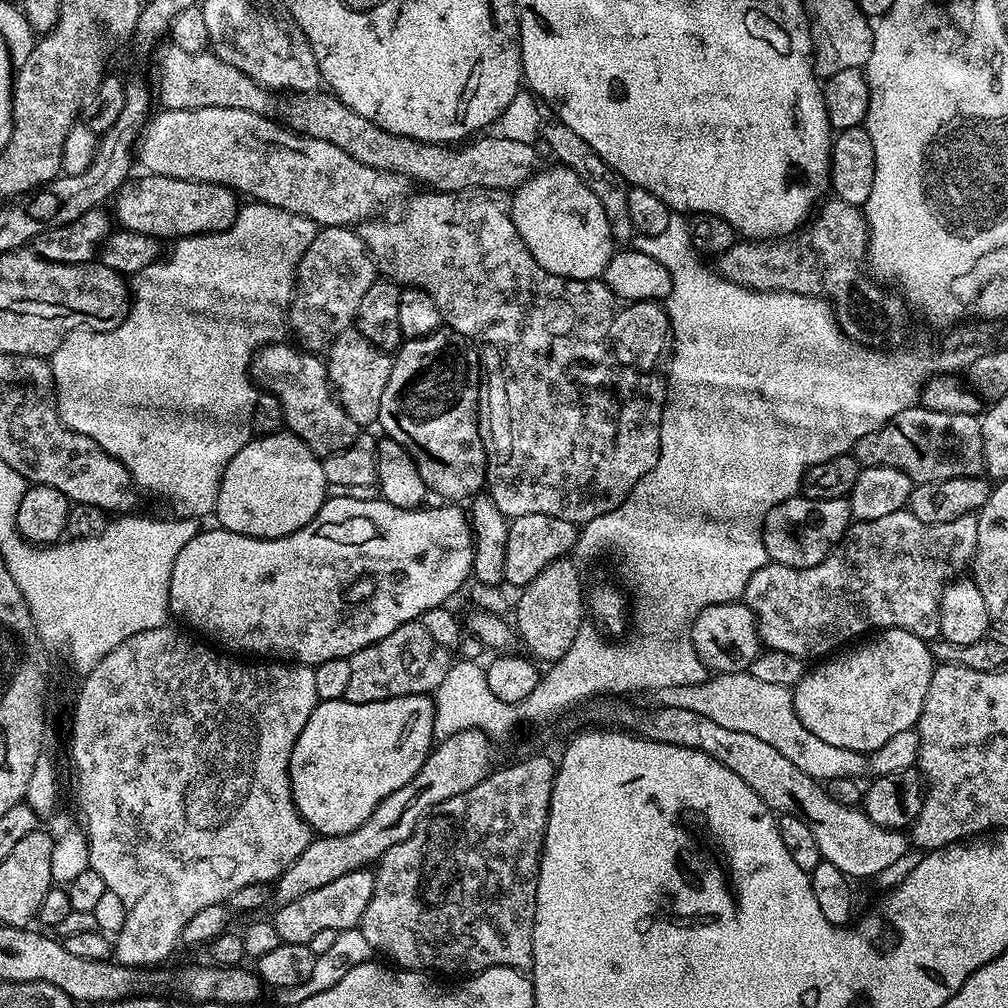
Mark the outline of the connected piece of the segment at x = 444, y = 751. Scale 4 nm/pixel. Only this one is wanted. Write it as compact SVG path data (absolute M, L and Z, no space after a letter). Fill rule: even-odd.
M477 728L462 730L446 740L439 741L428 753L426 762L418 770L418 774L414 774L414 778L410 782L406 782L406 786L402 786L402 790L391 792L374 810L374 814L370 814L370 818L366 818L366 822L362 822L362 826L358 826L358 830L341 836L320 836L313 839L312 843L306 846L306 850L302 850L302 854L298 854L298 858L294 858L294 862L280 875L280 879L275 881L275 903L277 905L288 904L294 898L302 898L302 894L310 894L310 890L318 890L318 886L326 886L326 882L334 882L334 878L342 878L342 874L350 874L359 868L375 865L387 848L402 842L413 832L416 823L428 809L435 804L446 802L446 798L454 798L474 786L478 786L478 782L482 782L488 777L490 771L488 743L490 743L488 733L479 732Z

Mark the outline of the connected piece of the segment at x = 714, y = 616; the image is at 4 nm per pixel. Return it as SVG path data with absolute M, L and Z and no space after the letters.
M743 602L706 606L696 613L691 625L692 648L700 660L716 674L747 672L756 656L762 652L760 629L756 626L756 615Z

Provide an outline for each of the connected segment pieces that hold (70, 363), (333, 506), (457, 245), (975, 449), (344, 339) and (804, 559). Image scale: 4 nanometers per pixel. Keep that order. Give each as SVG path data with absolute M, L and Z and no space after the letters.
M248 202L236 213L234 222L221 232L206 232L198 236L182 236L163 258L157 258L141 272L135 273L130 284L130 307L128 316L114 330L109 332L93 332L90 336L75 336L68 333L64 341L56 347L50 357L52 377L56 383L56 408L60 411L60 421L75 432L86 434L109 452L115 460L121 460L132 475L133 485L137 489L145 488L148 492L157 492L164 500L169 500L184 518L204 518L204 515L215 513L216 499L220 489L220 479L224 467L253 439L252 419L254 418L254 402L258 388L253 383L249 372L252 357L263 346L279 341L286 332L288 305L292 302L292 293L296 287L296 266L302 254L314 242L318 226L310 218L296 220L298 214L284 216L286 210L272 212L274 205L259 202Z
M332 494L327 497L324 501L324 505L318 510L316 517L311 520L311 522L305 528L299 528L296 532L291 532L288 536L279 536L276 540L259 540L256 536L243 536L237 532L228 532L225 528L219 526L213 526L212 529L207 532L207 530L201 530L196 533L194 538L190 538L190 542L186 542L186 546L182 546L182 554L178 554L178 558L174 562L174 570L170 574L170 590L168 591L168 610L173 617L185 616L194 627L200 632L205 632L209 636L207 639L221 640L225 644L227 651L232 654L244 654L240 652L257 652L257 657L260 658L283 658L285 661L299 661L299 663L307 664L309 666L315 666L326 662L327 660L343 660L349 656L353 656L358 650L362 650L366 646L370 646L374 642L378 642L378 638L386 638L386 634L390 634L394 630L398 630L398 626L402 626L406 622L411 620L419 620L420 615L426 610L431 608L439 608L441 606L447 605L449 603L448 599L463 586L467 580L470 580L472 576L472 526L467 515L464 516L459 512L459 507L456 506L444 506L448 508L428 508L429 506L421 506L418 508L399 508L394 506L390 502L386 502L382 499L375 500L365 500L363 498L357 498L355 500L355 495L352 494Z
M435 190L429 191L427 194L429 196L418 197L417 200L405 210L404 220L380 220L384 218L373 218L363 221L363 223L359 225L358 231L360 237L364 239L364 243L368 245L368 251L372 254L372 261L376 264L377 273L379 273L381 277L395 280L396 283L401 286L411 286L413 288L426 290L430 294L430 298L434 298L434 303L438 306L441 321L443 321L451 331L465 336L469 342L475 345L480 353L482 376L486 381L486 440L490 445L488 448L488 474L486 477L487 495L491 496L494 506L498 506L498 510L502 510L502 514L509 518L525 516L526 514L550 514L551 516L562 518L571 524L583 526L590 523L594 518L598 518L602 514L614 510L623 500L625 500L625 498L627 498L634 485L642 479L643 476L650 474L650 470L654 470L654 466L660 457L660 423L662 422L662 414L664 413L664 402L668 398L666 373L670 367L670 349L673 347L672 326L668 323L667 311L665 311L659 303L651 300L638 300L619 304L616 295L605 286L603 279L600 278L594 280L567 280L565 276L550 274L550 270L538 266L538 262L534 258L534 254L530 254L526 242L522 242L522 238L514 226L511 215L509 215L505 209L503 212L503 210L488 197L491 195L457 194L455 192L438 192Z
M921 406L894 414L878 430L858 438L854 455L866 468L890 466L902 470L913 485L941 484L950 478L980 476L985 471L980 420L970 414L940 413Z
M354 326L333 338L331 344L327 345L327 352L328 380L336 399L356 424L375 425L380 418L382 390L386 390L386 382L390 382L393 357L374 347Z
M803 494L778 502L764 519L764 545L769 561L791 568L818 566L844 539L854 517L847 499L815 500Z

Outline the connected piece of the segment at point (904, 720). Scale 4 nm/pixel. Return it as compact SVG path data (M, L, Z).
M886 628L868 639L860 642L865 644L857 643L852 646L857 648L849 647L844 650L849 652L841 651L817 663L820 664L817 668L809 667L804 677L791 689L794 710L802 724L810 730L810 734L818 734L818 738L822 738L822 742L830 742L830 746L861 754L874 753L886 745L894 734L915 729L916 723L920 721L922 706L926 702L926 690L930 690L934 667L931 647L912 632L901 628Z

